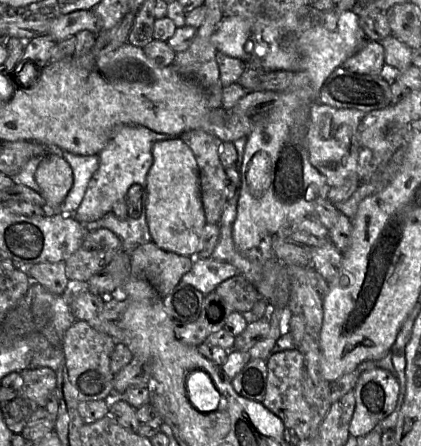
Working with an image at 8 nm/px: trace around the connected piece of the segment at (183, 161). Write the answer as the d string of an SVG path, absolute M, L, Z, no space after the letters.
M179 137L157 141L152 154L153 164L146 179L146 216L152 241L165 251L195 258L207 224L196 158Z

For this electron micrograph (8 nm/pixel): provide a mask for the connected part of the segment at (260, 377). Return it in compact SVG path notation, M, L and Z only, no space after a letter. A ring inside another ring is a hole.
M260 358L251 359L231 382L242 397L262 402L267 389L267 376L267 362Z

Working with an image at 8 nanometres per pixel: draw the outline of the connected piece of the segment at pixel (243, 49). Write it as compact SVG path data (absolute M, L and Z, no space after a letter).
M231 16L223 18L211 41L218 52L246 63L255 48L250 35L250 20L242 16Z

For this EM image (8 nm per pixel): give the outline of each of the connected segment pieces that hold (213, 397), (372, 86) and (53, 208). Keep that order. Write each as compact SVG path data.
M203 370L193 371L187 381L190 401L204 413L211 413L219 406L221 395L210 376Z
M336 68L324 82L318 102L335 107L364 112L379 110L391 105L391 82L373 74L359 74Z
M61 152L45 157L38 166L35 180L46 202L46 212L59 213L59 208L73 185L73 173Z

